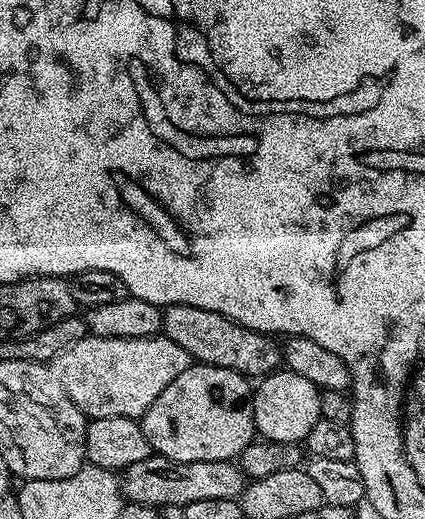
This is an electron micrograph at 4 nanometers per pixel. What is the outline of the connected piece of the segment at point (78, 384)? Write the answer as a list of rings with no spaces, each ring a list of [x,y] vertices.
[[[88,334],[77,346],[69,346],[53,361],[55,377],[65,386],[65,394],[82,410],[88,418],[117,418],[129,416],[141,418],[153,406],[155,399],[181,374],[191,367],[193,359],[181,346],[170,340],[164,334],[150,336],[149,338],[101,338]]]

